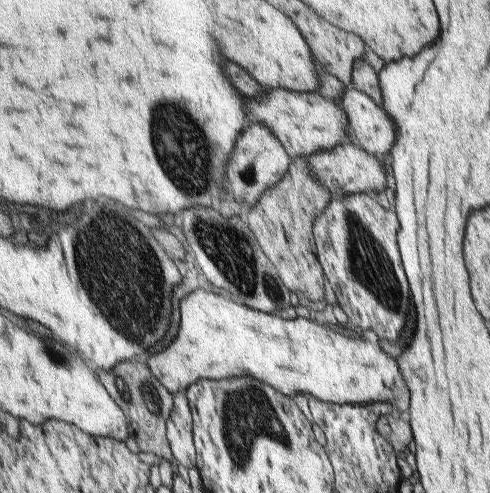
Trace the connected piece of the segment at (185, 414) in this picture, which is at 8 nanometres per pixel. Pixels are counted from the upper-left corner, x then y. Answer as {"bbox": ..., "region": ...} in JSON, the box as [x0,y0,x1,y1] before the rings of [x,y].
{"bbox":[166,392,197,470],"region":[[[176,392],[173,394],[174,408],[170,412],[170,420],[166,423],[167,439],[173,454],[173,463],[181,464],[187,470],[197,468],[196,465],[196,450],[193,440],[193,418],[188,404],[188,399],[185,392]]]}

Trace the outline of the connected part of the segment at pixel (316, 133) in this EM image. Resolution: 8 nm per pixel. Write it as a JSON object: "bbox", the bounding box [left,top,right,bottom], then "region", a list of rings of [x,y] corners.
{"bbox":[245,88,348,159],"region":[[[275,88],[260,96],[248,97],[245,103],[252,122],[266,126],[274,134],[274,138],[280,140],[282,148],[291,159],[308,159],[318,151],[330,150],[348,142],[348,118],[344,116],[342,106],[338,101],[328,100],[318,92],[304,94]]]}

